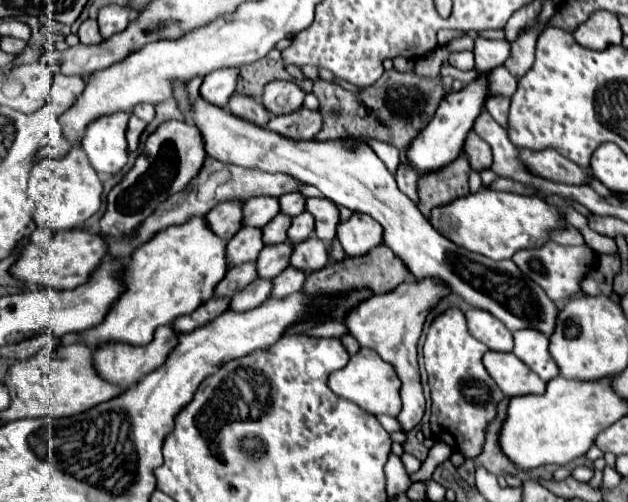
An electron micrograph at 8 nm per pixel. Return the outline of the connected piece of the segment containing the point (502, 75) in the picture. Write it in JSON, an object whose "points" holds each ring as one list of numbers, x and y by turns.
{"points":[[504,65,492,69,492,95,500,93,500,95,510,97,516,91,516,85,518,81,510,75,510,71]]}

